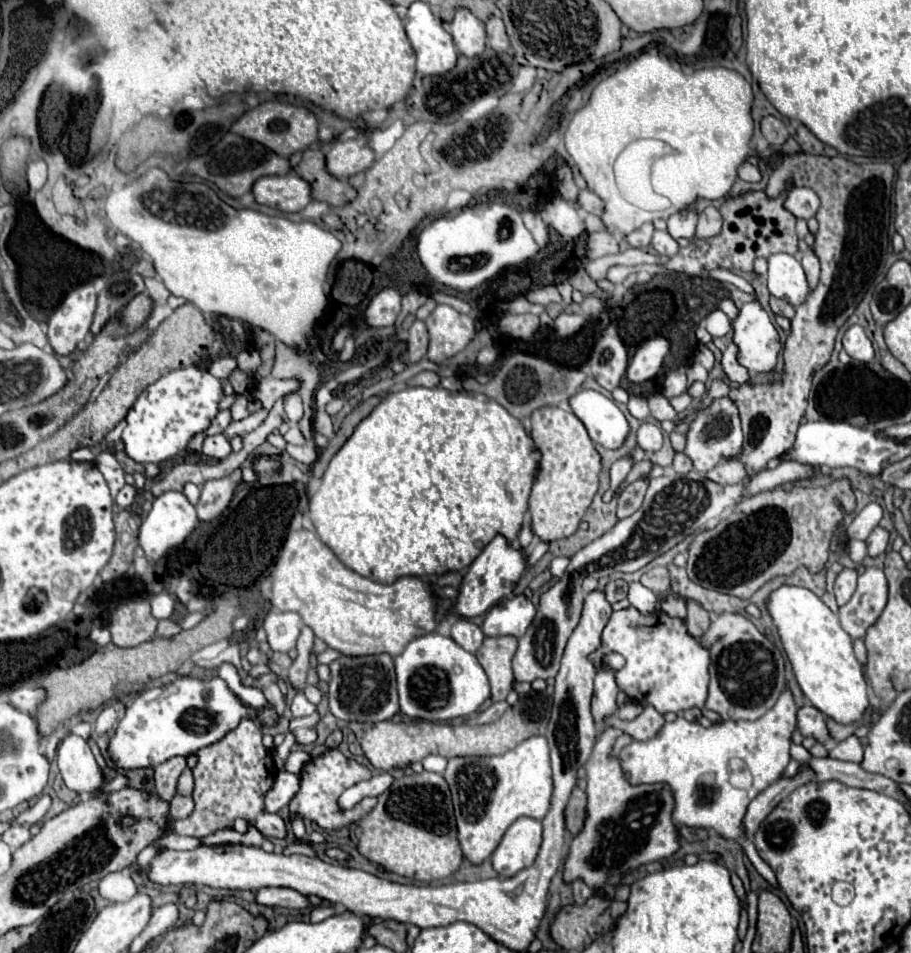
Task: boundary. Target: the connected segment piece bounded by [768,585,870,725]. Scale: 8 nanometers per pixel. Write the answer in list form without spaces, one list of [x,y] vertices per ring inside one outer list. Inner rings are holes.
[[[786,585],[770,595],[768,611],[778,627],[780,641],[808,703],[836,723],[848,725],[860,721],[870,707],[868,685],[862,665],[852,651],[852,637],[842,629],[838,615],[832,613],[812,591]]]

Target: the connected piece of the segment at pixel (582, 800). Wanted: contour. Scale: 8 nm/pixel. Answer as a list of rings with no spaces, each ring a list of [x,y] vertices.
[[[576,787],[572,791],[572,797],[566,807],[566,829],[572,835],[578,835],[582,831],[582,823],[586,821],[586,791]]]

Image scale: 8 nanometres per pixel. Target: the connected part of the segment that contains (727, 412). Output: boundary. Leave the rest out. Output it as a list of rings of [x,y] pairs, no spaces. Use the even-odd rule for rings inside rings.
[[[728,397],[714,399],[712,405],[700,411],[698,417],[692,421],[688,429],[688,443],[684,453],[692,459],[696,471],[706,473],[722,459],[734,459],[740,449],[742,449],[742,429],[740,429],[740,417],[736,405]]]

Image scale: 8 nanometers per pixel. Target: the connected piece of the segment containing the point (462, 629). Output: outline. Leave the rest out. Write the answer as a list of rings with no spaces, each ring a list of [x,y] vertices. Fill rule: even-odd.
[[[458,619],[454,625],[452,625],[452,639],[464,647],[466,651],[470,653],[476,653],[476,649],[482,645],[484,641],[484,633],[478,625],[474,625],[472,621],[466,621],[466,619]]]

